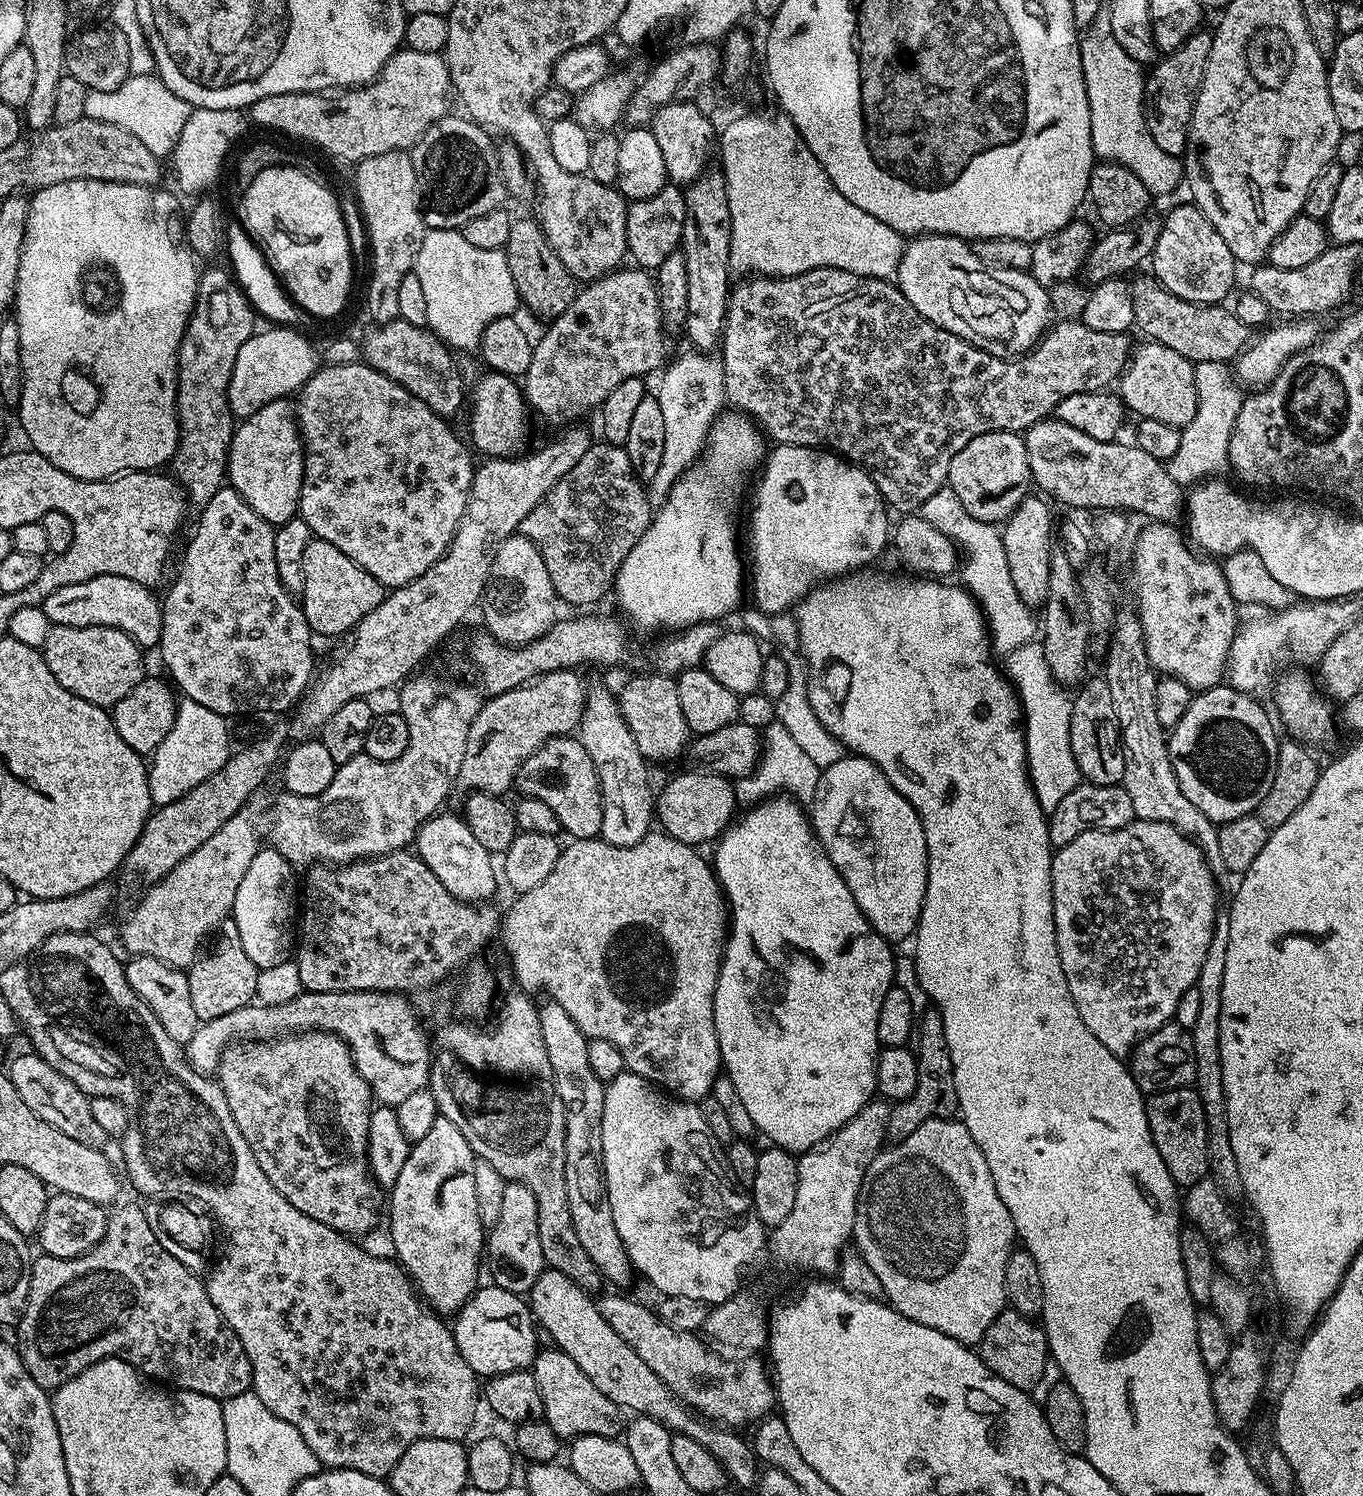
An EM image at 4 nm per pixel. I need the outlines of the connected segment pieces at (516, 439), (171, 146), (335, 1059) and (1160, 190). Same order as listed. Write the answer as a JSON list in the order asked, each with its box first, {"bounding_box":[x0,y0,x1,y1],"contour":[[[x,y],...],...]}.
[{"bounding_box":[468,370,530,458],"contour":[[[491,370],[483,373],[485,376],[476,384],[476,393],[471,393],[470,408],[472,404],[472,421],[468,428],[472,431],[470,444],[477,453],[485,452],[483,455],[488,458],[512,458],[525,451],[524,443],[528,440],[528,416],[530,409],[524,399],[521,385],[515,379],[501,372]]]},{"bounding_box":[85,75,193,158],"contour":[[[159,75],[151,76],[129,76],[118,90],[98,90],[86,94],[85,117],[98,122],[110,122],[114,126],[122,126],[122,130],[130,130],[150,154],[158,158],[171,157],[175,150],[175,144],[181,137],[182,128],[186,120],[193,112],[191,104],[186,102],[186,98],[178,98],[166,82],[160,80]]]},{"bounding_box":[215,1032,381,1238],"contour":[[[297,1032],[279,1037],[274,1040],[261,1040],[259,1042],[236,1042],[224,1049],[220,1056],[220,1064],[215,1070],[218,1083],[224,1097],[226,1106],[230,1106],[230,1114],[234,1114],[234,1122],[238,1122],[238,1130],[242,1130],[242,1138],[246,1138],[246,1146],[254,1150],[254,1158],[258,1158],[258,1166],[262,1166],[262,1174],[270,1178],[274,1190],[290,1202],[302,1214],[322,1222],[326,1226],[333,1228],[335,1232],[343,1232],[349,1238],[361,1238],[376,1224],[376,1219],[380,1216],[380,1195],[381,1189],[375,1180],[368,1166],[368,1131],[370,1130],[370,1118],[374,1107],[374,1097],[372,1091],[368,1089],[368,1084],[360,1077],[358,1070],[352,1061],[352,1052],[348,1049],[348,1043],[333,1032]]]},{"bounding_box":[1080,14,1184,198],"contour":[[[1102,14],[1083,33],[1080,42],[1080,61],[1090,102],[1092,150],[1101,161],[1121,164],[1140,179],[1153,198],[1168,196],[1184,180],[1184,166],[1179,156],[1166,154],[1158,142],[1150,138],[1144,121],[1145,69],[1112,36],[1110,18]]]}]

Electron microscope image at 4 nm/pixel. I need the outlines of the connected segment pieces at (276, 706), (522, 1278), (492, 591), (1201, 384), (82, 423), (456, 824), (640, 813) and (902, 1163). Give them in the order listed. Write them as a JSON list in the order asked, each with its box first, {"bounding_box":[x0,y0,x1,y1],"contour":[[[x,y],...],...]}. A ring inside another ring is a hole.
[{"bounding_box":[158,486,314,718],"contour":[[[225,486],[218,490],[218,494],[214,494],[214,498],[210,498],[210,502],[206,502],[199,509],[200,521],[196,524],[196,529],[192,532],[192,537],[188,540],[188,545],[184,548],[184,561],[180,564],[180,573],[176,576],[176,581],[172,585],[169,583],[167,585],[168,593],[162,596],[162,634],[160,635],[160,642],[158,645],[158,653],[164,659],[164,664],[168,667],[167,675],[170,677],[171,683],[175,685],[181,693],[184,691],[183,695],[189,700],[198,702],[198,706],[206,706],[206,710],[214,710],[222,717],[233,718],[232,716],[240,716],[243,712],[284,712],[293,707],[303,697],[310,681],[314,676],[314,668],[312,672],[312,640],[314,641],[314,633],[310,625],[306,622],[306,614],[304,613],[303,607],[298,603],[297,597],[286,591],[282,586],[282,582],[278,578],[278,565],[274,563],[274,534],[276,533],[276,528],[271,524],[267,524],[265,520],[261,518],[258,514],[254,514],[254,510],[250,510],[250,506],[246,506],[246,502],[242,498],[242,494],[238,494],[231,486]]]},{"bounding_box":[486,1182,546,1294],"contour":[[[509,1182],[504,1192],[501,1217],[486,1232],[486,1268],[492,1271],[495,1287],[517,1294],[531,1293],[534,1282],[546,1267],[538,1234],[538,1201],[527,1186]]]},{"bounding_box":[482,534,558,646],"contour":[[[513,534],[505,538],[496,547],[494,562],[490,566],[488,581],[484,587],[482,597],[482,609],[484,608],[484,624],[487,635],[493,636],[500,644],[523,646],[542,638],[550,630],[550,626],[556,623],[558,597],[554,590],[554,582],[550,582],[550,574],[546,570],[546,562],[542,562],[542,554],[530,538]]]},{"bounding_box":[1166,362,1242,486],"contour":[[[1202,362],[1195,365],[1196,393],[1198,394],[1198,410],[1194,422],[1190,422],[1182,429],[1178,442],[1178,454],[1166,461],[1170,478],[1181,486],[1195,486],[1209,478],[1221,475],[1220,471],[1228,468],[1228,447],[1230,434],[1234,430],[1234,422],[1238,418],[1238,410],[1242,403],[1242,388],[1238,383],[1233,369],[1225,362]]]},{"bounding_box":[14,180,180,480],"contour":[[[71,180],[54,186],[37,188],[31,193],[28,205],[30,214],[26,218],[26,234],[22,242],[22,262],[18,265],[18,286],[16,287],[16,303],[14,305],[14,319],[18,326],[18,338],[22,338],[22,362],[24,368],[24,388],[20,392],[20,424],[28,435],[31,447],[38,454],[42,454],[58,470],[66,470],[66,474],[77,476],[80,480],[106,480],[118,476],[122,472],[143,472],[156,470],[167,465],[176,453],[180,441],[180,422],[176,414],[176,354],[172,344],[180,344],[180,340],[172,340],[172,244],[164,244],[164,190],[157,190],[147,184],[115,184],[101,180]],[[148,244],[164,244],[164,284],[156,284],[156,268],[140,268],[140,260],[148,260]]]},{"bounding_box":[414,815,498,904],"contour":[[[459,815],[431,816],[419,830],[416,831],[414,851],[420,859],[434,870],[438,882],[446,886],[454,898],[464,900],[467,904],[479,904],[491,901],[498,884],[498,868],[492,865],[493,853],[486,850],[486,846],[478,843],[478,838],[470,834],[470,826]]]},{"bounding_box":[578,689,654,846],"contour":[[[587,689],[578,739],[582,746],[586,746],[590,762],[594,762],[600,783],[602,830],[599,839],[614,846],[634,846],[634,842],[641,840],[653,827],[654,788],[652,792],[652,780],[648,777],[649,761],[638,750],[638,742],[634,742],[634,734],[630,734],[626,718],[622,718],[620,701],[610,689]]]},{"bounding_box":[852,1118,1018,1345],"contour":[[[933,1118],[922,1122],[922,1126],[918,1126],[918,1130],[914,1130],[914,1134],[910,1134],[904,1140],[889,1143],[872,1159],[862,1178],[862,1186],[858,1190],[852,1240],[855,1251],[860,1253],[866,1266],[870,1266],[870,1270],[874,1270],[878,1282],[882,1282],[883,1299],[887,1303],[906,1318],[910,1318],[914,1322],[922,1322],[922,1326],[930,1326],[934,1330],[954,1338],[959,1344],[979,1345],[990,1322],[994,1322],[994,1318],[998,1318],[998,1314],[1005,1311],[1008,1304],[1008,1295],[1004,1285],[1006,1262],[1018,1240],[1016,1227],[1010,1218],[1010,1210],[1006,1210],[1002,1198],[998,1198],[998,1190],[994,1186],[990,1166],[986,1166],[986,1158],[982,1154],[982,1150],[978,1150],[978,1142],[974,1142],[974,1138],[970,1138],[970,1130],[966,1130],[963,1120],[959,1118]]]}]

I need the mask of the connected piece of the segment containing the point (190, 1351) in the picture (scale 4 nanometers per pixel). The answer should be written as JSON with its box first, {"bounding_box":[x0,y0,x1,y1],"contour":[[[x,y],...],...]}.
{"bounding_box":[18,1203,252,1402],"contour":[[[139,1203],[137,1205],[124,1204],[121,1208],[115,1208],[111,1209],[108,1217],[106,1234],[86,1254],[82,1254],[78,1258],[54,1258],[40,1254],[33,1259],[32,1273],[30,1274],[30,1294],[26,1302],[26,1310],[18,1325],[18,1331],[20,1331],[18,1351],[24,1360],[30,1378],[34,1378],[34,1382],[38,1382],[38,1386],[42,1389],[55,1390],[62,1387],[66,1382],[70,1382],[70,1378],[74,1378],[82,1370],[94,1366],[94,1362],[102,1362],[113,1356],[126,1361],[128,1364],[133,1364],[138,1371],[157,1382],[163,1382],[173,1388],[185,1388],[191,1392],[206,1394],[221,1402],[249,1391],[252,1386],[250,1358],[246,1358],[246,1350],[242,1350],[242,1342],[234,1334],[234,1330],[230,1330],[230,1326],[222,1318],[222,1314],[218,1314],[214,1302],[210,1302],[205,1281],[197,1273],[192,1272],[186,1266],[182,1266],[182,1262],[178,1262],[178,1258],[174,1258],[174,1254],[162,1250],[158,1238],[154,1238],[154,1230],[150,1230],[150,1222],[146,1222],[146,1214]]]}

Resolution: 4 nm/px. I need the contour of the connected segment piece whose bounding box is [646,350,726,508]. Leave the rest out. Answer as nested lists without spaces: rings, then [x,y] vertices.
[[[699,350],[687,351],[663,369],[659,377],[660,389],[655,389],[654,392],[658,406],[662,406],[662,419],[666,429],[662,463],[658,465],[654,478],[646,484],[648,502],[656,508],[666,502],[674,482],[697,463],[708,443],[708,431],[712,429],[712,423],[721,415],[726,404],[723,359],[719,355],[705,354]]]

